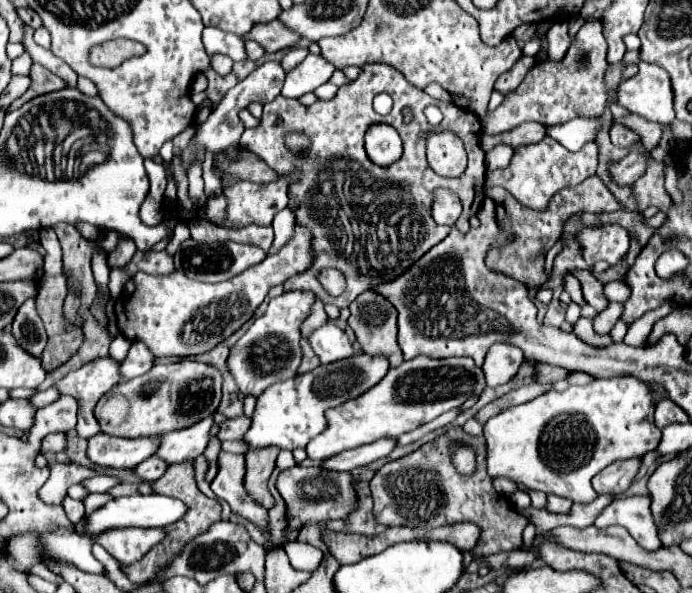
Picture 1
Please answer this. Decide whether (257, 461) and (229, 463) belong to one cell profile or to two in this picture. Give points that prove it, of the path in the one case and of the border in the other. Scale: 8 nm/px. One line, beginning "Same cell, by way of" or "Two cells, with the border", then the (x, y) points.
Two cells, with the border (245, 456), (247, 464), (246, 490), (263, 507), (268, 509)

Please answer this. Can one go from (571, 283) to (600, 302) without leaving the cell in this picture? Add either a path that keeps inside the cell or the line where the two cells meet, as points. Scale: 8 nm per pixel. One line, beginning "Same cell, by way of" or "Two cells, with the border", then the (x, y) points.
Two cells, with the border (573, 276), (580, 281), (581, 289), (583, 292), (583, 299), (586, 300), (587, 303)

